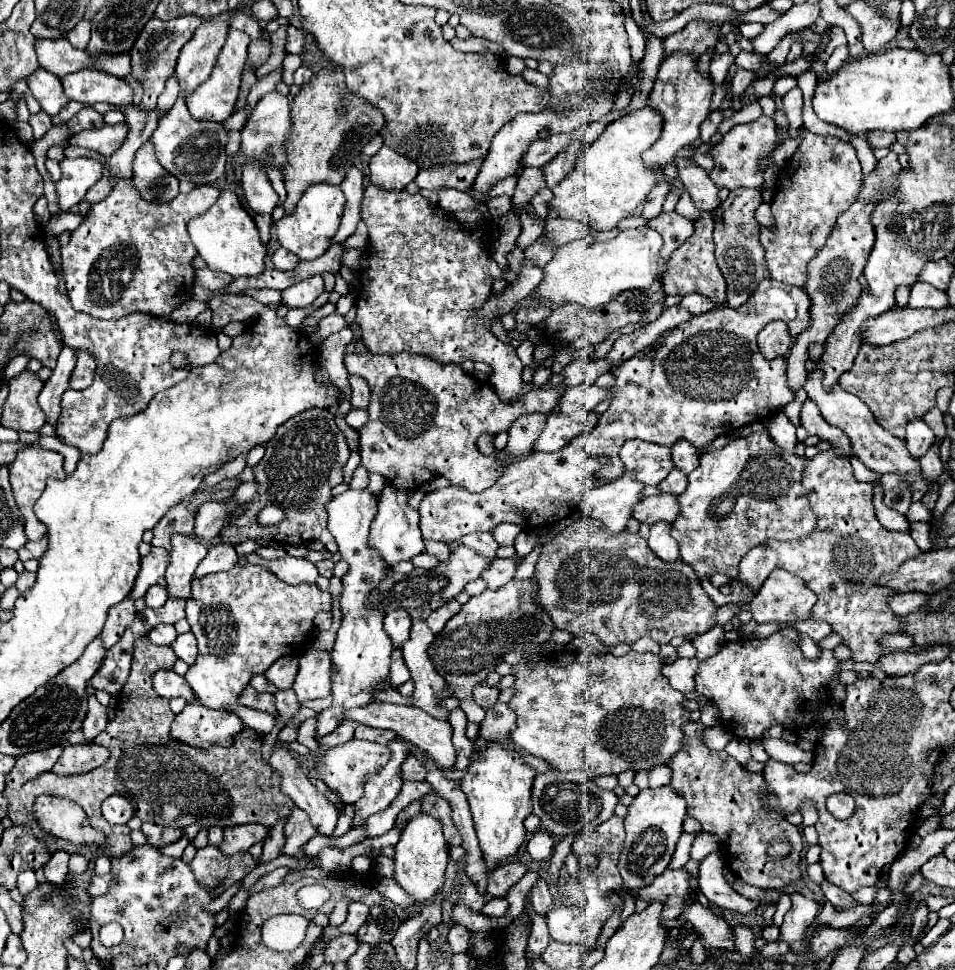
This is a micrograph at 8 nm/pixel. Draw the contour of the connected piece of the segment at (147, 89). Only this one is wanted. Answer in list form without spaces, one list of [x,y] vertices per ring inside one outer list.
[[[183,15],[179,19],[173,21],[159,21],[159,19],[151,19],[143,31],[139,33],[137,41],[133,43],[129,55],[131,55],[131,77],[139,81],[139,85],[143,87],[143,99],[139,103],[141,111],[151,111],[157,103],[157,97],[161,95],[165,81],[173,75],[175,69],[175,59],[179,57],[179,49],[191,39],[191,35],[195,33],[195,29],[201,25],[201,17],[195,15]]]

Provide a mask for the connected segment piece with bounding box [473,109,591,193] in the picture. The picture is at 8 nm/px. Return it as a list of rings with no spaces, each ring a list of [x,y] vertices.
[[[545,109],[541,113],[525,113],[525,115],[517,115],[513,121],[509,121],[495,137],[493,137],[493,143],[491,143],[491,149],[489,149],[489,155],[485,157],[485,163],[475,179],[475,189],[485,193],[495,181],[507,177],[507,175],[517,175],[517,169],[519,169],[519,159],[523,157],[523,151],[527,151],[527,145],[531,143],[531,139],[545,139],[545,137],[551,137],[551,135],[557,135],[557,133],[567,133],[567,131],[573,131],[585,123],[591,123],[591,113],[581,109],[581,111],[571,111],[571,113],[561,113],[561,111],[551,111],[551,109]]]

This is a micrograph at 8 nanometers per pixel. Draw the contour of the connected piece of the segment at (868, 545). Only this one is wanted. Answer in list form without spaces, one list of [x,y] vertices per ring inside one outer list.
[[[835,451],[817,453],[807,461],[803,487],[817,513],[815,531],[799,543],[767,541],[763,547],[755,547],[755,551],[739,563],[739,581],[759,589],[773,569],[795,573],[817,595],[811,619],[827,621],[835,633],[843,635],[853,651],[853,661],[875,663],[885,651],[881,637],[901,633],[907,625],[907,621],[887,605],[889,597],[899,595],[901,591],[877,585],[875,579],[883,573],[895,573],[907,559],[919,557],[921,549],[909,533],[889,531],[879,523],[873,509],[871,485],[853,477],[847,457],[841,457]]]

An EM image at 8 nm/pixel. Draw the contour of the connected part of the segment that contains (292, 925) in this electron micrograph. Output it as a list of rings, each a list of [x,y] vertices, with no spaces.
[[[317,913],[313,919],[307,919],[303,915],[271,917],[267,923],[263,923],[263,943],[279,951],[297,949],[305,939],[305,929],[309,927],[309,923],[327,927],[329,919],[325,913]]]

